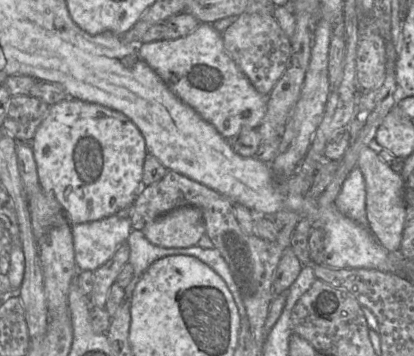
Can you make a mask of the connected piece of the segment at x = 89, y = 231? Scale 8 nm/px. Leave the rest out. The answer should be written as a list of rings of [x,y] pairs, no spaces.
[[[116,214],[89,223],[72,225],[75,262],[78,270],[94,272],[112,258],[117,248],[128,243],[133,227],[126,214]]]

